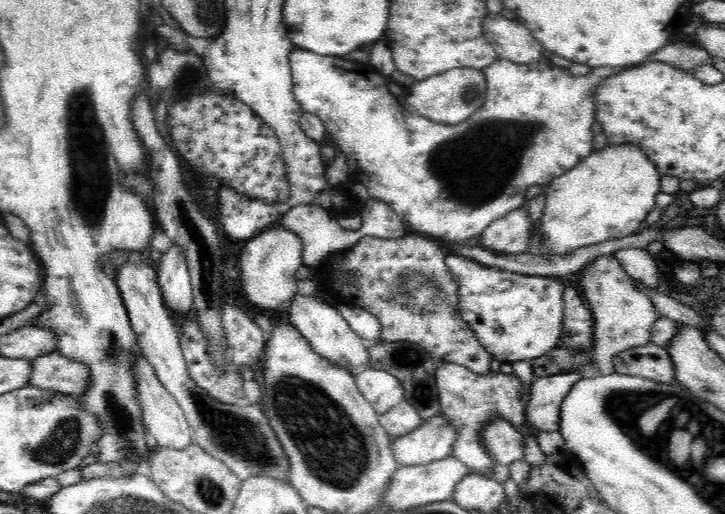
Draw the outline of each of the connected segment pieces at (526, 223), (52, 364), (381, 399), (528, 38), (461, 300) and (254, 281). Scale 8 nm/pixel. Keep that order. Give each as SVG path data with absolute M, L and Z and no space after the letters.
M524 206L494 220L482 232L481 246L501 254L528 253L532 227L528 206Z
M54 350L46 356L30 359L30 363L30 386L70 395L84 394L90 384L90 367L69 359L60 351Z
M369 368L354 375L354 378L359 391L379 415L405 401L406 392L404 392L400 380L396 380L388 372Z
M492 12L488 14L490 16L483 22L484 36L500 58L516 64L530 64L543 57L542 44L525 24L504 18L500 13L498 16Z
M448 255L446 265L458 281L458 311L478 341L501 363L540 358L556 348L563 334L564 285L550 277L522 275Z
M276 224L243 244L237 256L243 288L241 295L256 310L268 314L276 310L279 304L288 302L296 293L298 280L295 279L295 274L300 266L304 266L302 239Z

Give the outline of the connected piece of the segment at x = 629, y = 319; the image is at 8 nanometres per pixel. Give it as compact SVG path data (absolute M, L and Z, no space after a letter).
M613 254L600 256L596 258L594 262L588 264L581 271L582 277L580 280L581 295L587 303L587 307L593 316L593 328L594 328L594 344L593 344L593 362L598 364L601 374L614 374L613 358L622 351L634 348L635 346L644 346L652 342L652 325L659 319L660 314L656 311L652 300L644 295L638 287L632 277L630 277L620 262L615 258Z

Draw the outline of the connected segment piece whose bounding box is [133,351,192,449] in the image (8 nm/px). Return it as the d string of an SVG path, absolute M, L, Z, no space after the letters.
M140 351L137 352L137 361L133 364L133 369L137 374L137 399L142 411L145 430L148 435L152 435L157 440L156 447L172 449L188 447L192 443L192 432L184 411L160 382L154 367Z

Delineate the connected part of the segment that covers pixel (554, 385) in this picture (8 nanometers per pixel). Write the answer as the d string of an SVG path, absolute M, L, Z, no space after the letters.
M572 371L535 379L524 406L526 424L534 434L538 431L553 434L559 430L562 400L582 377Z

